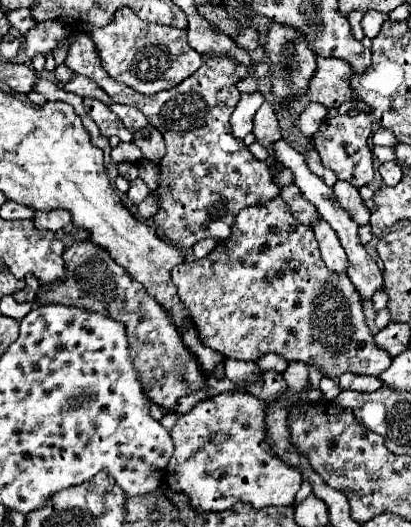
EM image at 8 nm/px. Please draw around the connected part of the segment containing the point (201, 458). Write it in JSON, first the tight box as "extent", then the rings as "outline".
{"extent":[166,391,302,511],"outline":[[[226,391],[196,403],[194,409],[182,415],[172,427],[172,441],[176,449],[166,467],[166,483],[174,491],[184,491],[198,511],[226,511],[238,501],[250,503],[254,509],[292,505],[302,483],[300,471],[286,467],[274,453],[270,453],[270,445],[266,445],[262,431],[250,423],[264,423],[264,401],[242,391]]]}

